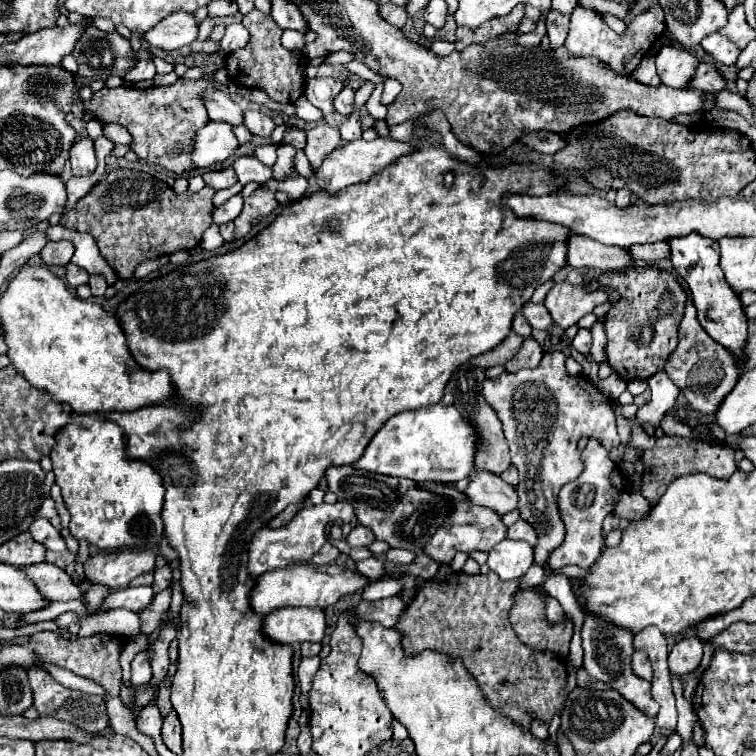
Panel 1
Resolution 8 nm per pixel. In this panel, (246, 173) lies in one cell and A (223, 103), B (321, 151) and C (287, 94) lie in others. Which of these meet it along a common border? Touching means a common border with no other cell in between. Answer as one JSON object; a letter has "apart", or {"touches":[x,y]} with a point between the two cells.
{"A":"apart","B":"apart","C":"apart"}

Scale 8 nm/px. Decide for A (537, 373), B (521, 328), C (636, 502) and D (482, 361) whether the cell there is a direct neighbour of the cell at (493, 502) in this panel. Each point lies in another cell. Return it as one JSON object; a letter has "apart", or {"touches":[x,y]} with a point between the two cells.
{"A":{"touches":[518,497]},"B":"apart","C":"apart","D":"apart"}

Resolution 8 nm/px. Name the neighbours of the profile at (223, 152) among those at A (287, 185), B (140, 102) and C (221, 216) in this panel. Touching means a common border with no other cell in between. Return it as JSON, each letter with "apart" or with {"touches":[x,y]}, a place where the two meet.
{"A":"apart","B":{"touches":[193,144]},"C":"apart"}

